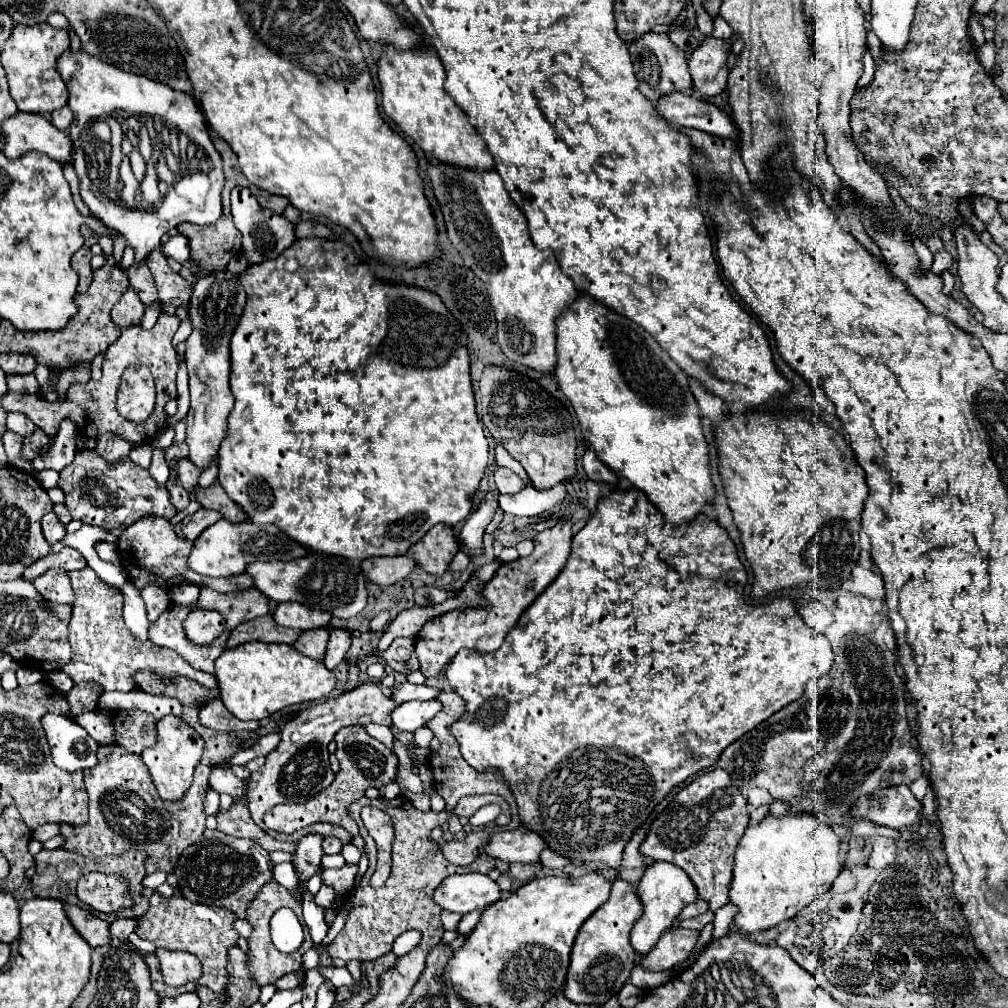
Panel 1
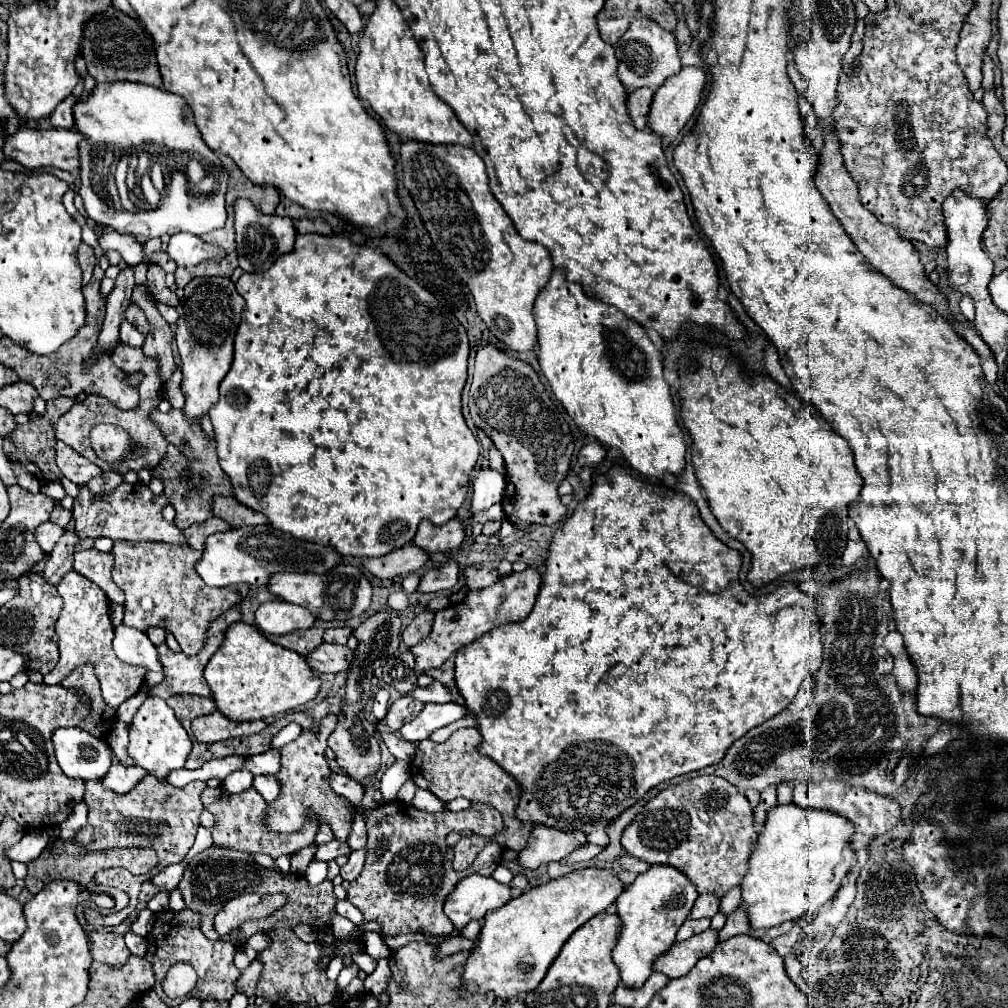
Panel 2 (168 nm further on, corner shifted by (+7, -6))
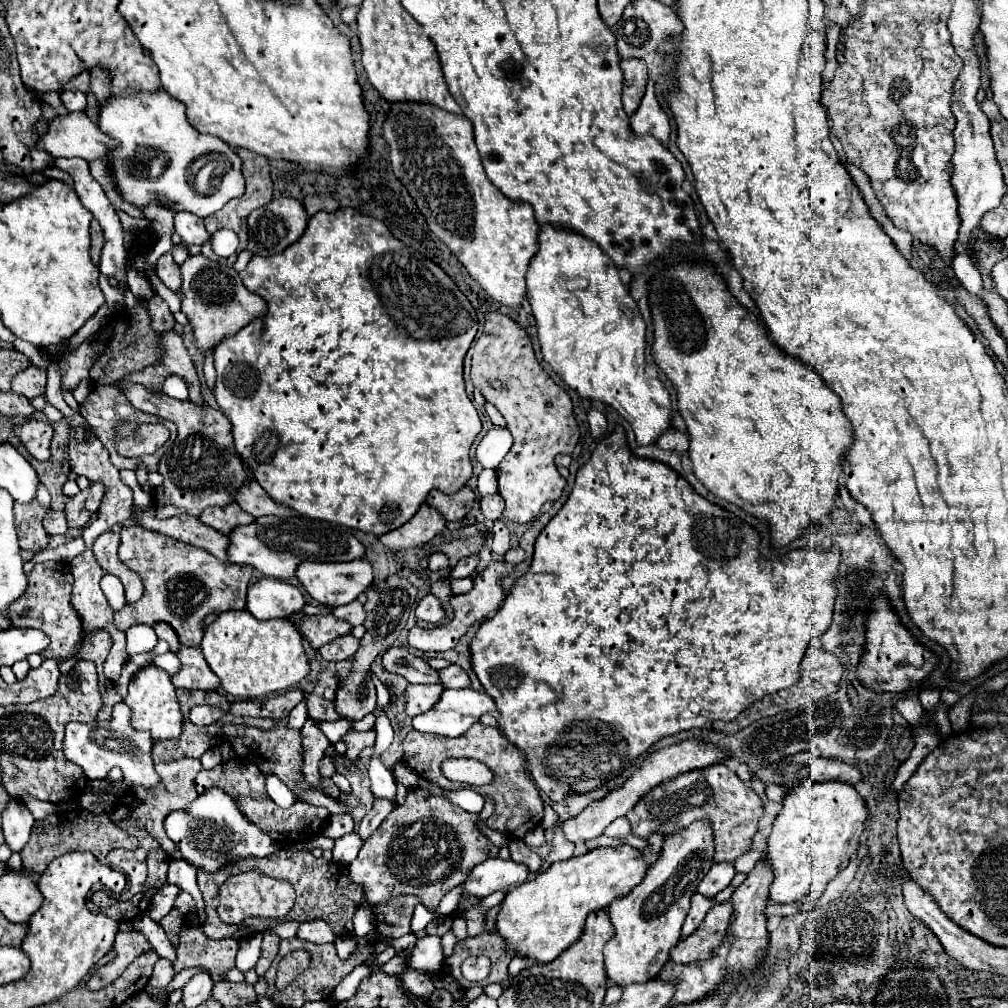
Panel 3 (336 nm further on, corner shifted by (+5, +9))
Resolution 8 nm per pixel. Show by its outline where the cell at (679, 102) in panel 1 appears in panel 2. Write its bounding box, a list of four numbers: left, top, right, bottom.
[628,89,654,131]

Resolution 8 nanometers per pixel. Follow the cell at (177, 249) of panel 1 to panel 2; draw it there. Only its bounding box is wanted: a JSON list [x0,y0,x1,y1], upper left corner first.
[166,233,224,267]

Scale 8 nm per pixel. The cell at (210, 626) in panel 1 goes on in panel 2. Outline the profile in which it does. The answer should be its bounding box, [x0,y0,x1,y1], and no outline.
[110,541,250,655]

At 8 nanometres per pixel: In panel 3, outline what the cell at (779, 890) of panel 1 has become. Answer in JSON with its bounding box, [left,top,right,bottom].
[766,782,868,904]

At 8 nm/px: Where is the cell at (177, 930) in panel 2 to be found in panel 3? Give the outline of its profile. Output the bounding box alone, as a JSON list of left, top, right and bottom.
[174,924,238,978]

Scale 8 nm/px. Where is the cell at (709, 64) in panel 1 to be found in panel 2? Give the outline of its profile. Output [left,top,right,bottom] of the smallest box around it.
[648,65,706,141]

